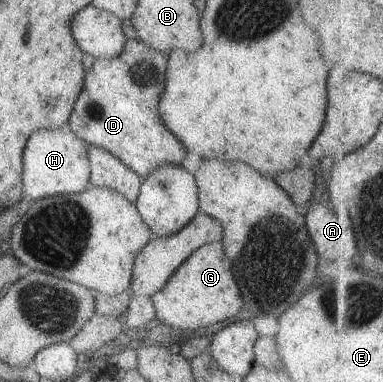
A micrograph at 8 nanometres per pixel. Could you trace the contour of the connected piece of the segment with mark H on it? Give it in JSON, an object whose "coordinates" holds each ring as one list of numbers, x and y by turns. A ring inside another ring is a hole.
{"coordinates":[[67,124,55,130,34,131,24,147,22,199,34,201,41,197,73,194,87,189,90,186,88,146,85,141,72,133]]}

